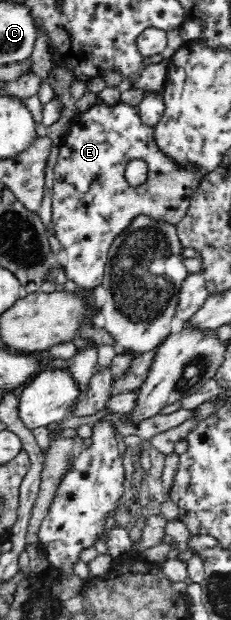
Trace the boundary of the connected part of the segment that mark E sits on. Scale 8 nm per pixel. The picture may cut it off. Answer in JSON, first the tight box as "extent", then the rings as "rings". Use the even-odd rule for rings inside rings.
{"extent":[53,100,207,288],"rings":[[[98,100],[93,107],[74,115],[70,125],[65,141],[58,147],[54,167],[53,231],[67,253],[67,265],[64,267],[67,279],[73,280],[81,288],[95,288],[104,279],[109,249],[115,237],[125,232],[133,220],[141,216],[169,225],[179,225],[189,210],[193,193],[200,189],[199,185],[207,173],[195,164],[184,166],[174,157],[167,156],[167,152],[159,148],[154,127],[143,124],[136,105],[121,100],[116,105],[105,105]],[[133,159],[144,161],[148,169],[145,181],[137,187],[129,184],[125,178],[126,165]]]}

